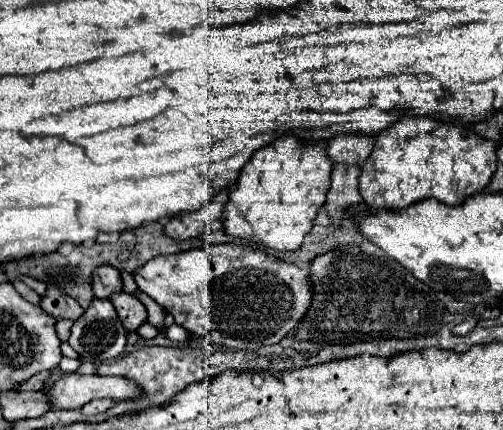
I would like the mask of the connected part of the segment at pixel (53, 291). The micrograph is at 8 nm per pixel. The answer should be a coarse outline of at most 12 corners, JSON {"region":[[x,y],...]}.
{"region":[[55,283],[47,293],[39,305],[57,319],[75,321],[83,309]]}

